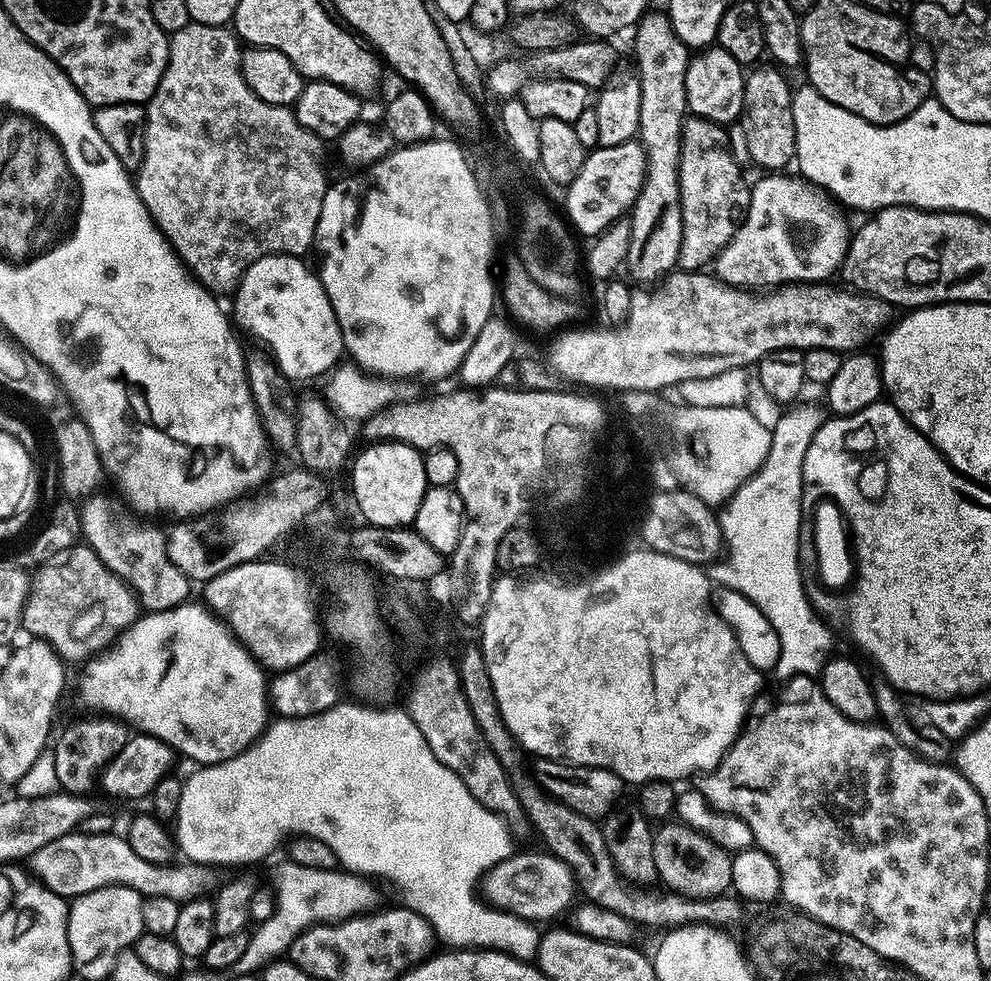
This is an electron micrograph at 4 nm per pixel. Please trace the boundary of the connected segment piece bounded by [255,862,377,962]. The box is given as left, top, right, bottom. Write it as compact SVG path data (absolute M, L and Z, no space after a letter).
M291 862L284 863L280 867L272 882L273 892L276 893L275 912L271 919L263 921L255 930L260 934L260 944L258 952L264 959L264 962L271 961L281 954L287 953L288 947L292 944L292 937L297 932L304 931L305 928L311 928L314 924L331 924L342 920L348 920L351 916L359 916L366 912L371 912L377 907L376 890L370 885L367 879L355 875L347 870L326 870L306 868Z

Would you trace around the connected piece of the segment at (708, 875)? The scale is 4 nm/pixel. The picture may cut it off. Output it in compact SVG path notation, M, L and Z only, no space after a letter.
M664 822L655 829L652 845L656 874L665 889L692 900L709 900L725 895L731 889L732 856L725 848L706 838L706 834L698 834L698 830L679 822Z

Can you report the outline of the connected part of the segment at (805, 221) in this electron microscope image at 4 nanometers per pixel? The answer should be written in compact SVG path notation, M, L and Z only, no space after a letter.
M764 174L760 181L751 185L748 210L743 223L730 238L727 246L714 259L715 275L725 284L743 290L772 290L777 286L824 282L835 277L840 270L844 255L848 253L850 228L839 211L826 214L824 208L812 208L798 198L786 198L784 174Z

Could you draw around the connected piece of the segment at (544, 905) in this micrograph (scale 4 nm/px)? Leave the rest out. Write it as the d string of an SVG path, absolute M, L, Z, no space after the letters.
M547 850L539 851L517 851L510 858L496 864L482 881L482 892L487 903L533 922L552 920L562 915L571 906L572 899L578 896L576 879L572 877L566 862Z

